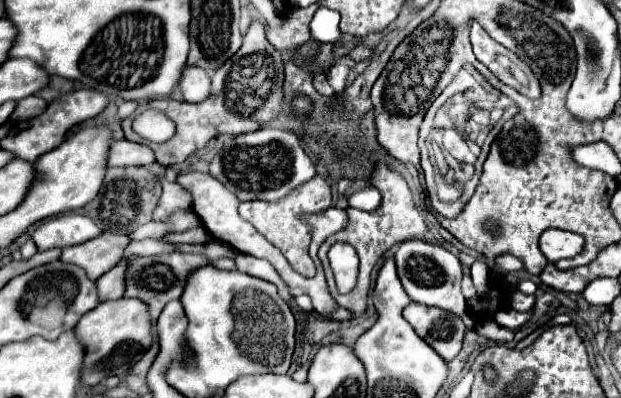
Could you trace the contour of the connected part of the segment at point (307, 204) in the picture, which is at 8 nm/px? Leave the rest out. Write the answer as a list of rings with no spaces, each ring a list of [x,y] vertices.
[[[315,175],[313,179],[309,179],[309,183],[305,183],[303,187],[291,191],[291,195],[285,195],[283,199],[275,201],[275,203],[267,203],[267,201],[245,201],[239,205],[239,215],[249,221],[265,239],[269,239],[269,243],[273,243],[289,261],[289,265],[305,275],[305,277],[313,277],[315,275],[315,265],[307,253],[309,243],[311,243],[311,225],[303,219],[305,215],[319,215],[325,209],[331,207],[331,187],[327,185],[327,181],[321,175]]]

